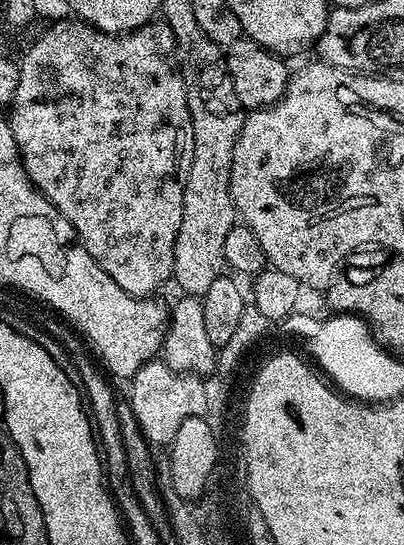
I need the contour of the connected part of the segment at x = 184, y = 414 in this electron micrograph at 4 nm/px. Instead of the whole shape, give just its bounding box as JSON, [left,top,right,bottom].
[127,357,207,444]

